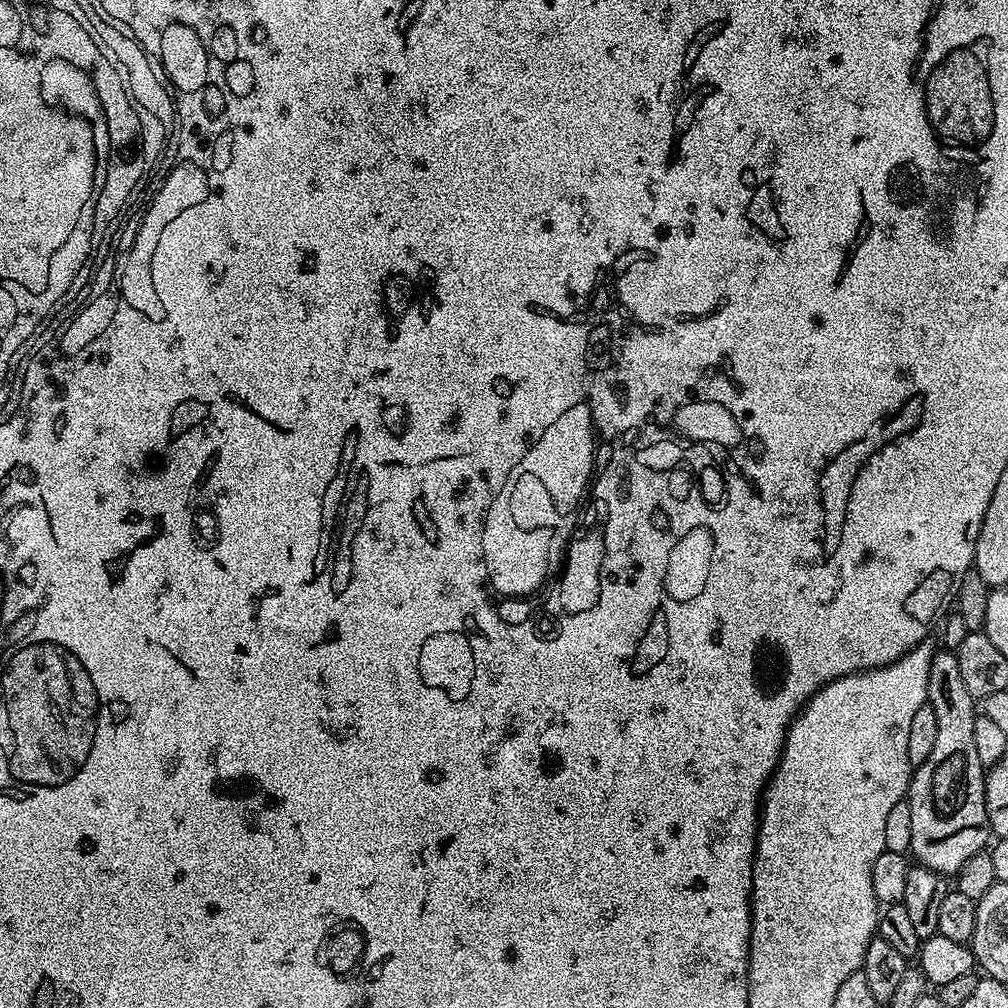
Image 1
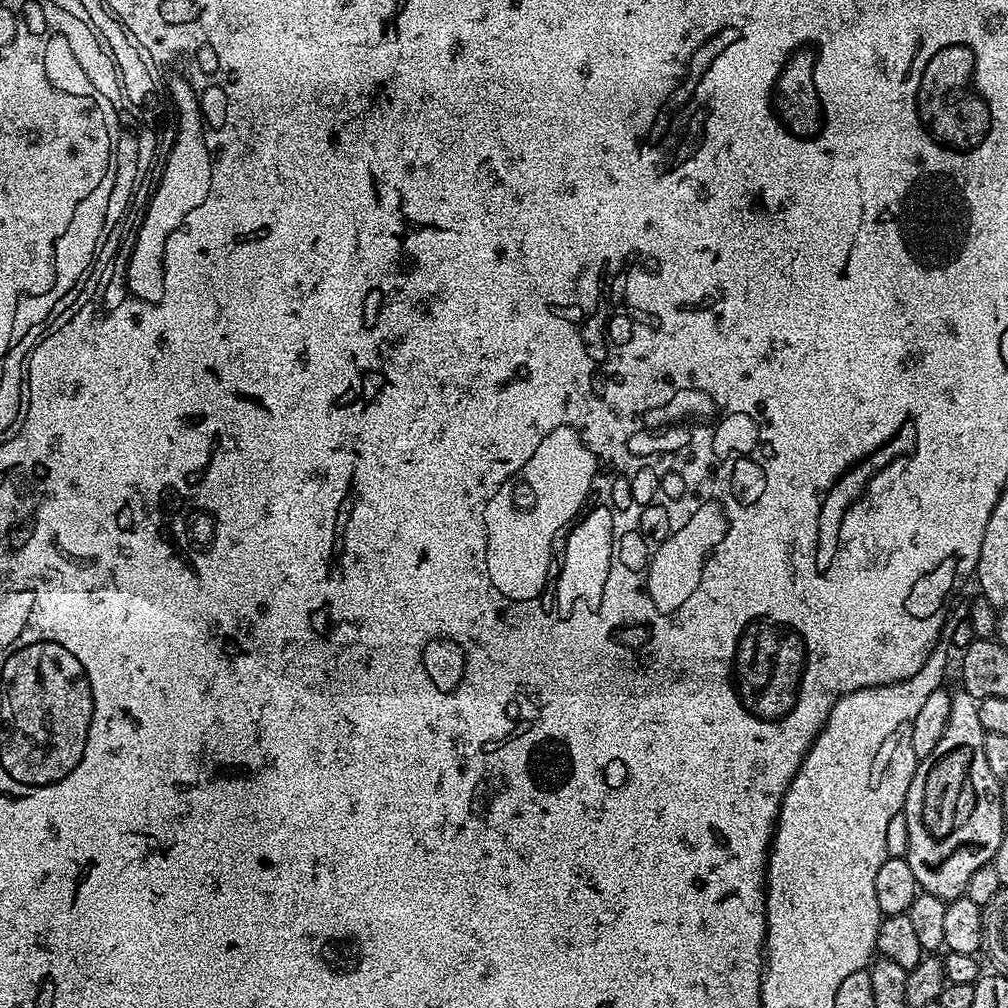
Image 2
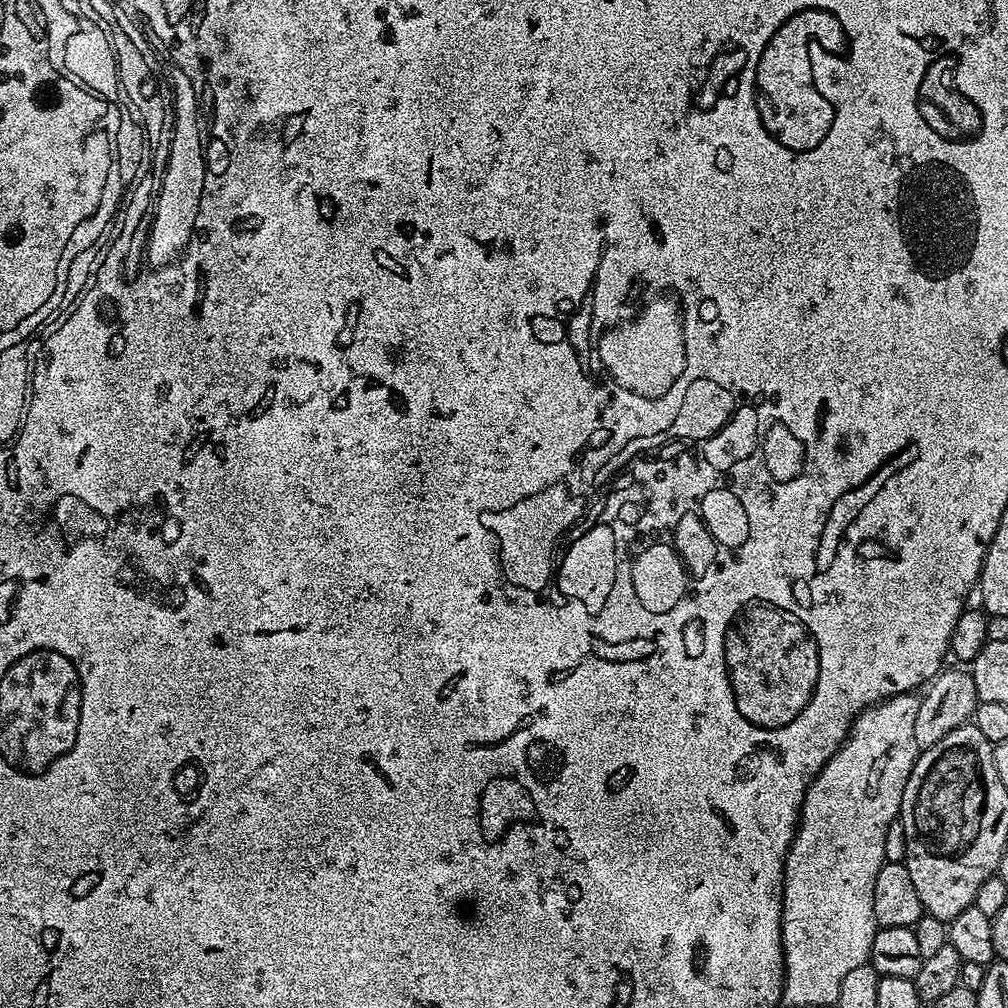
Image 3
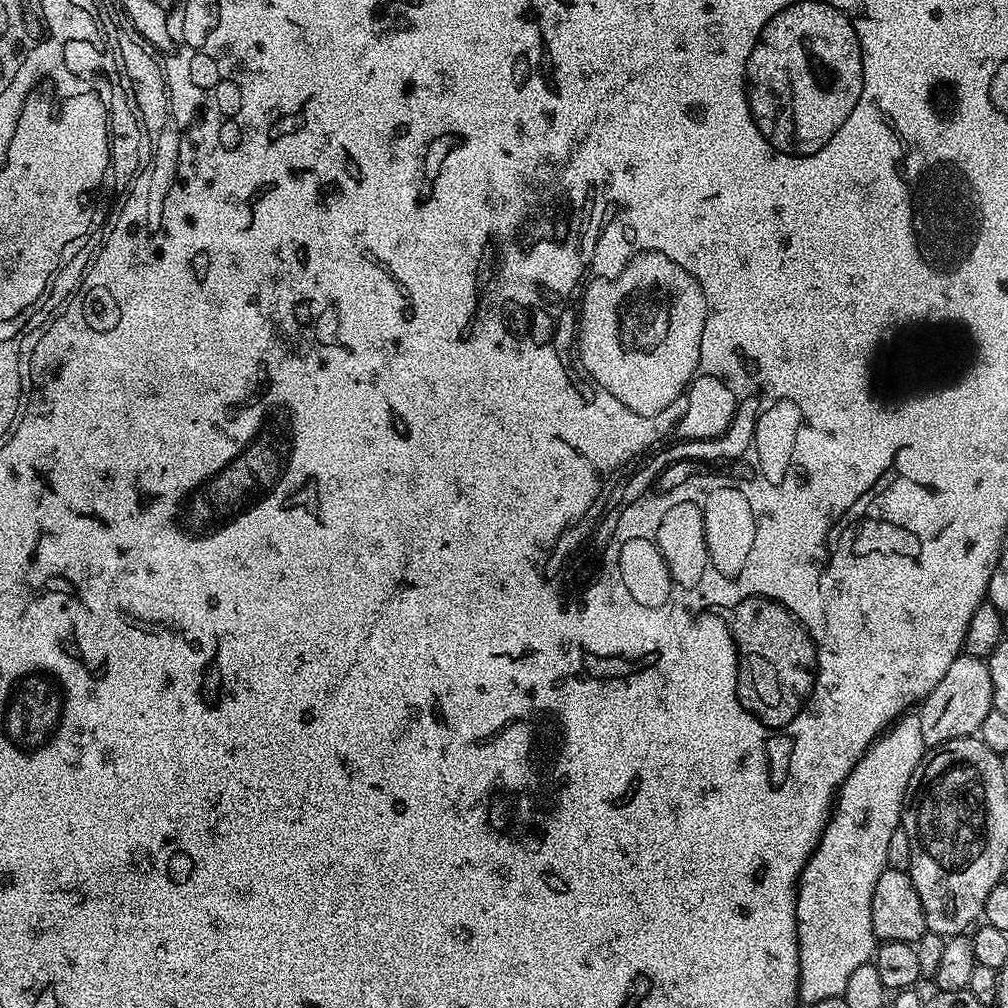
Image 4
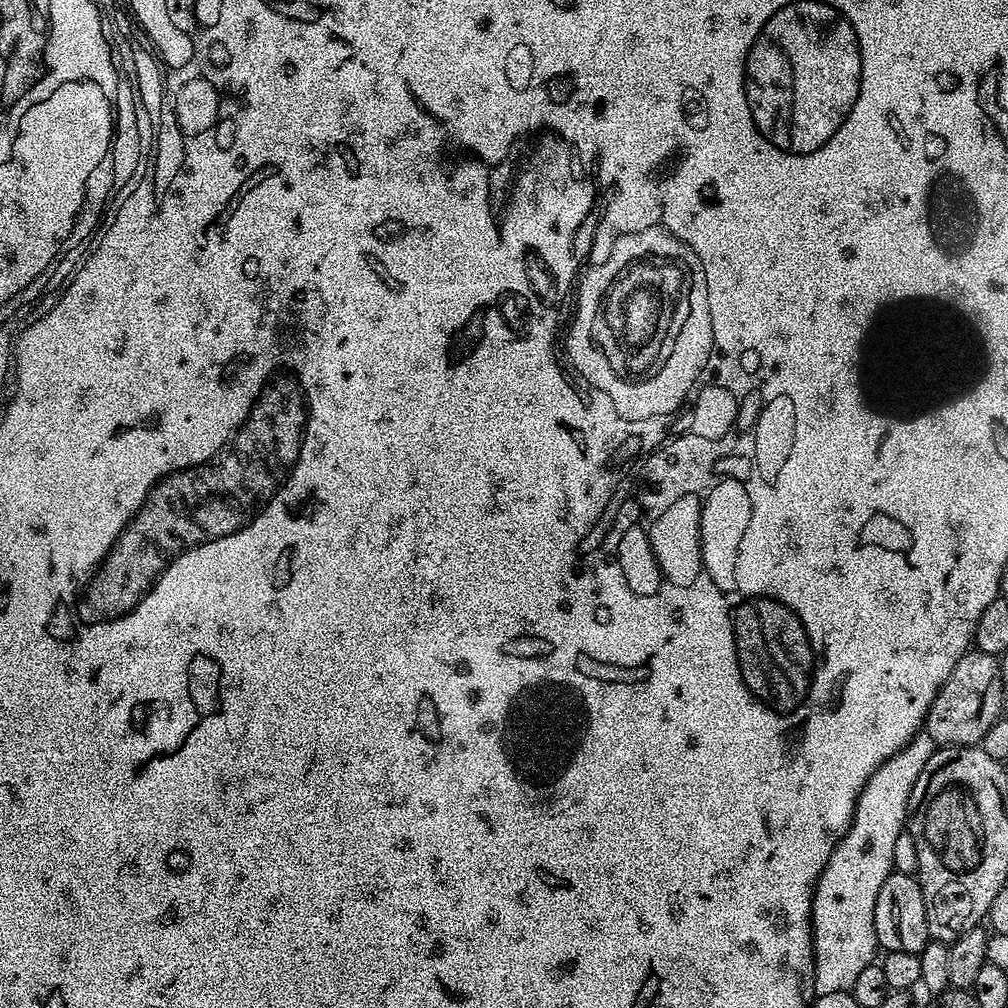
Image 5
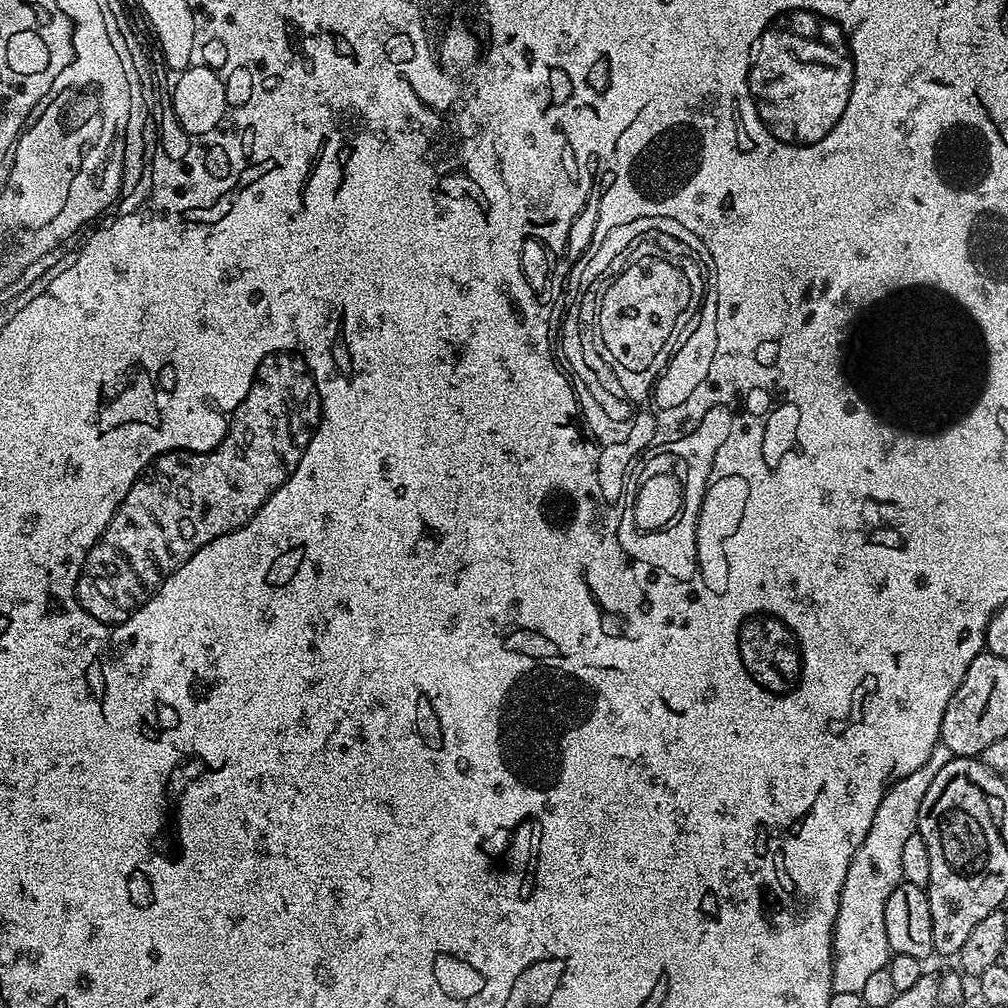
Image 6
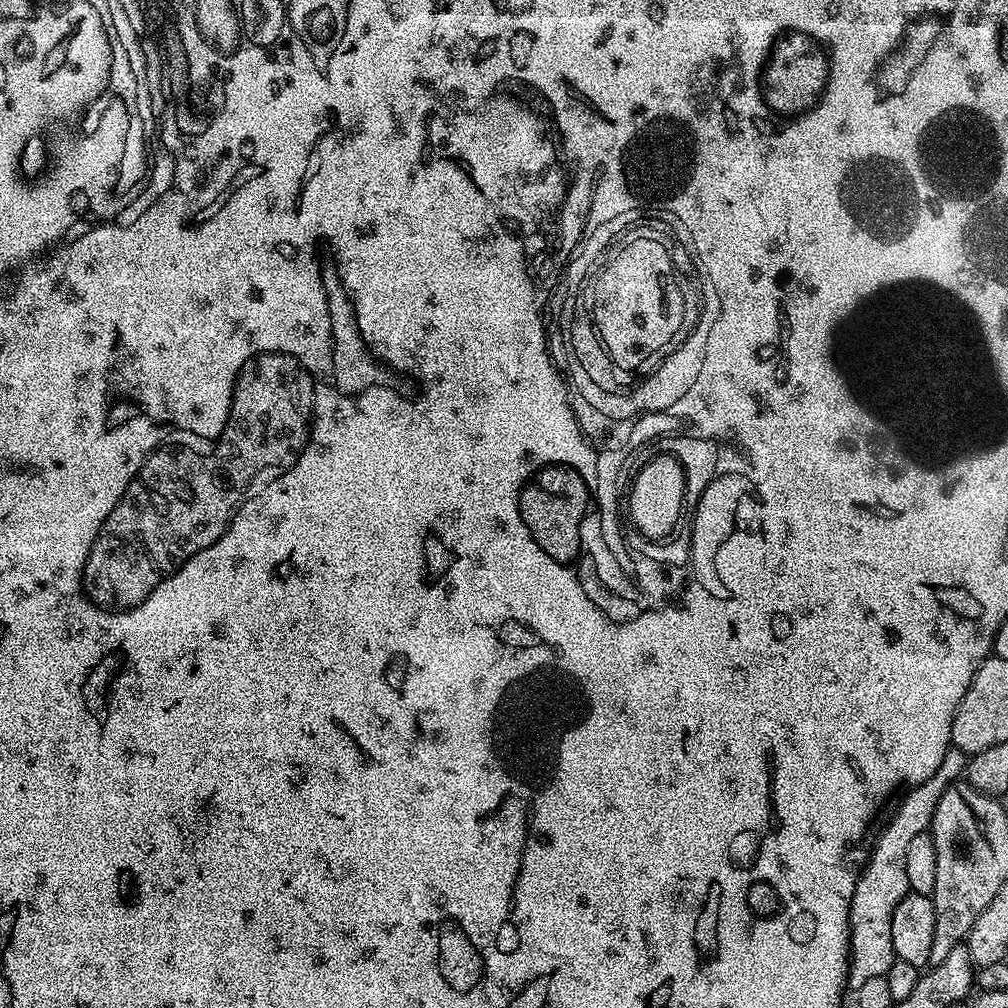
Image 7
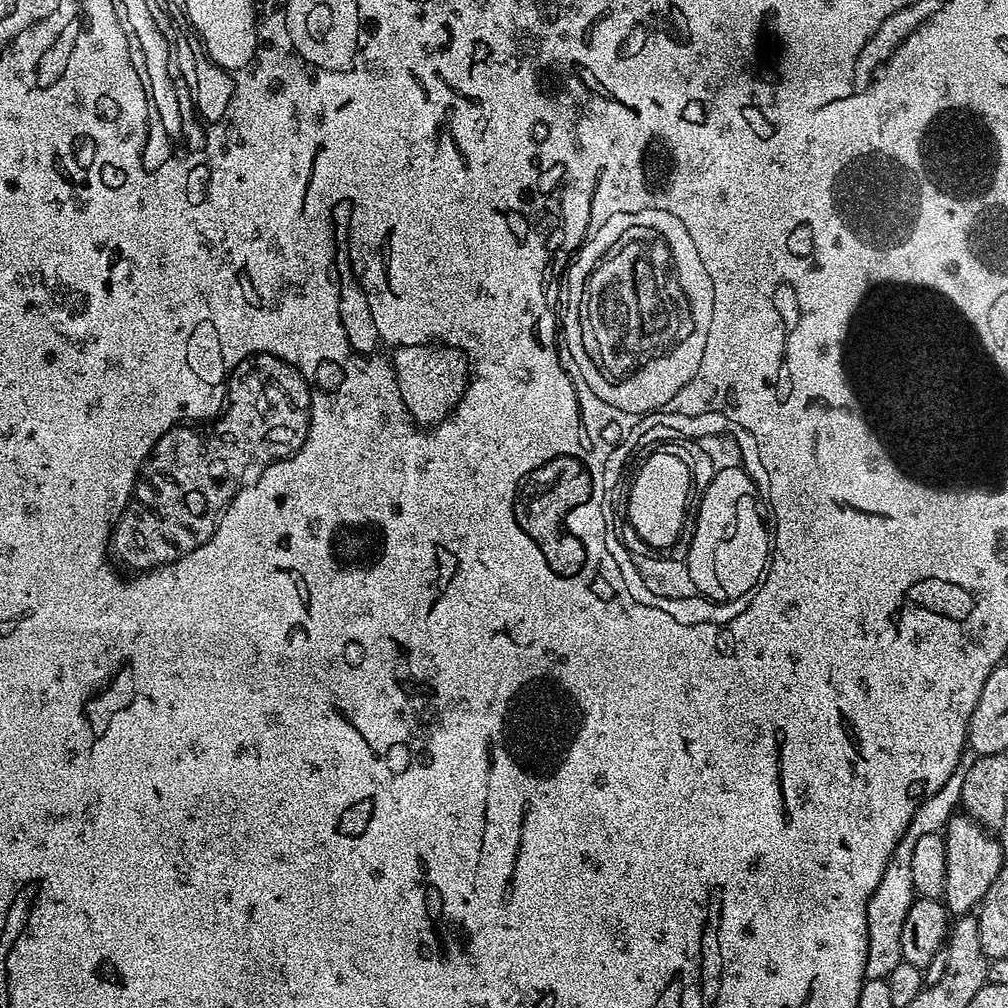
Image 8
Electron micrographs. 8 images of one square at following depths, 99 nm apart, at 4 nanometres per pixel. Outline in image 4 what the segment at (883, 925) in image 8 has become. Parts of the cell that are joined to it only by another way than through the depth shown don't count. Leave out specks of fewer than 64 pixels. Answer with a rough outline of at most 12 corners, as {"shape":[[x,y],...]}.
{"shape":[[905,714],[840,787],[796,889],[799,999],[878,947],[886,849],[925,759]]}

